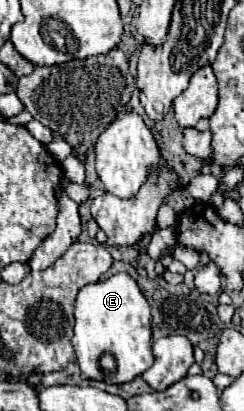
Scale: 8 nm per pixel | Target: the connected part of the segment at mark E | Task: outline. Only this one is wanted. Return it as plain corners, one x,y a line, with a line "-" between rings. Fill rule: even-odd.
126,272
114,274
108,280
84,286
76,298
76,324
72,346
76,362
82,370
84,380
104,380
110,384
126,384
136,376
142,376
152,364
152,328
150,328
150,306
142,296
136,280
-
110,354
116,360
116,372
104,372
100,368
100,356

